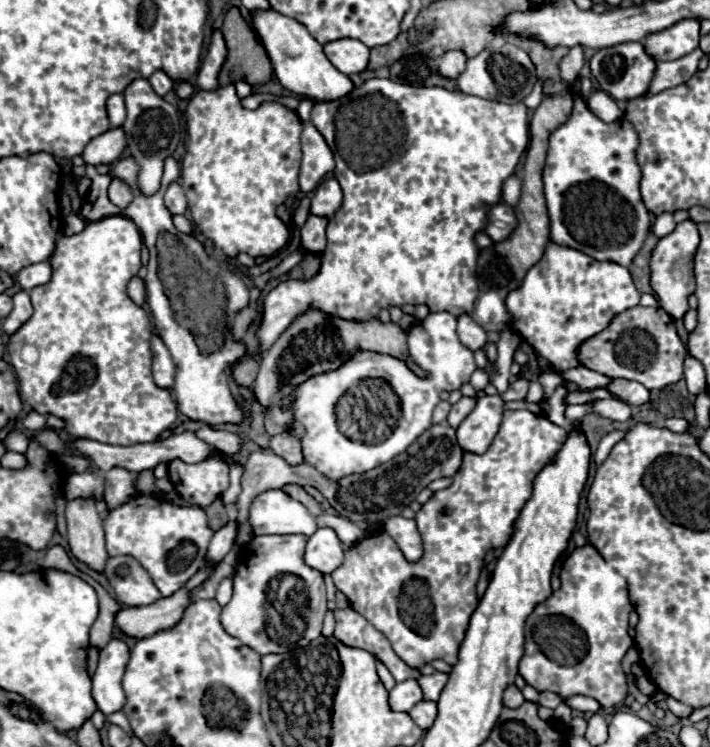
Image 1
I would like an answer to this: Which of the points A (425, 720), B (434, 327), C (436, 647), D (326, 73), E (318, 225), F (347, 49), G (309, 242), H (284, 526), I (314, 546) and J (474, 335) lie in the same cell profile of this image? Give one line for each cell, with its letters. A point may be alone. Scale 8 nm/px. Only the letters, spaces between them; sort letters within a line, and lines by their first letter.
A
B
C
D
E G
F
H
I
J

